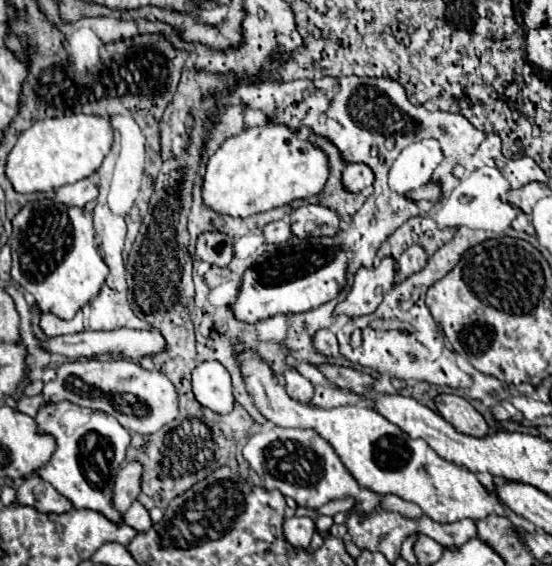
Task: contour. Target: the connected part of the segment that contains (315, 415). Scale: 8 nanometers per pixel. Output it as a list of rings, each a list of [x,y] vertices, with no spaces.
[[[253,348],[235,352],[235,358],[257,410],[275,426],[315,428],[337,450],[341,462],[345,462],[347,470],[357,478],[357,482],[361,482],[361,486],[379,494],[395,494],[403,500],[415,502],[423,508],[425,516],[441,524],[459,522],[463,518],[479,520],[487,518],[489,514],[509,514],[509,508],[493,490],[487,490],[479,482],[475,472],[467,470],[465,466],[445,462],[429,448],[427,442],[409,438],[375,410],[363,406],[339,406],[323,410],[297,402],[285,392],[285,386],[279,384],[271,364]]]

